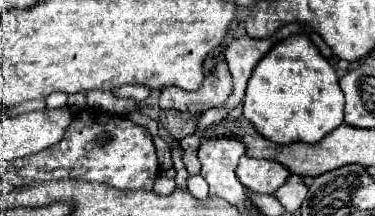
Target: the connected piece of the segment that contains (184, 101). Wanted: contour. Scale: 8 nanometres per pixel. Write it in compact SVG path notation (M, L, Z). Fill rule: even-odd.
M221 62L213 74L209 74L199 90L187 92L177 86L167 86L161 90L159 108L173 108L179 112L201 114L209 108L225 104L233 92L233 80L227 68L227 62Z

